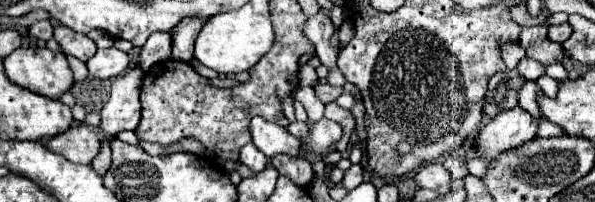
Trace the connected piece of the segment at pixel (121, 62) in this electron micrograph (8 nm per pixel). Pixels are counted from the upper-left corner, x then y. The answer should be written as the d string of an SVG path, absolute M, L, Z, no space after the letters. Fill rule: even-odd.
M106 48L98 50L88 62L88 72L94 78L116 78L128 68L128 54L118 50L118 48Z

